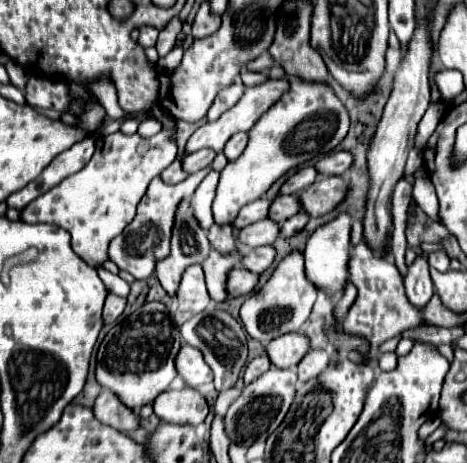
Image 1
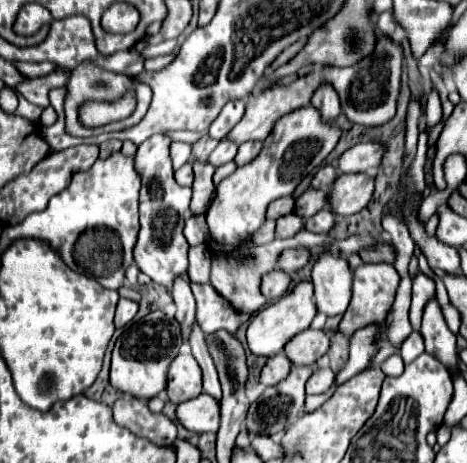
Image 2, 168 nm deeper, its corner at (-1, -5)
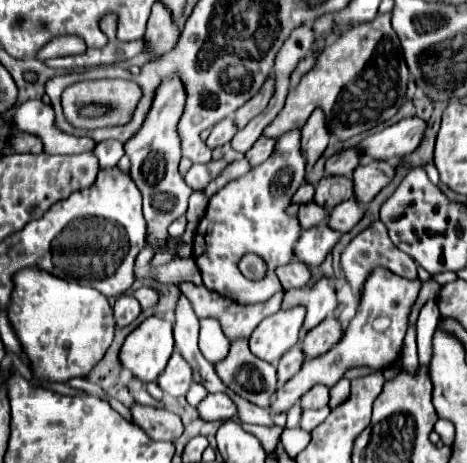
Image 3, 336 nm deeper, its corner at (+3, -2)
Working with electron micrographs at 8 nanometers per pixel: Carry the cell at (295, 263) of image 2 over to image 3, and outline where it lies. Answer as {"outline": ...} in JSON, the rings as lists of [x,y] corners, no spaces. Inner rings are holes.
{"outline":[[[318,224],[316,228],[308,228],[302,232],[294,254],[308,266],[318,266],[324,262],[328,252],[340,242],[342,232],[332,230],[328,224]]]}

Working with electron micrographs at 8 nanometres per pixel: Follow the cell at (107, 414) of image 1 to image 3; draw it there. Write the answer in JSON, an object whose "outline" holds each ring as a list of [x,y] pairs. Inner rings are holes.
{"outline":[[[134,404],[130,408],[130,412],[132,412],[134,422],[140,428],[144,428],[144,432],[152,440],[168,440],[168,442],[174,442],[184,432],[182,420],[174,412],[156,410],[152,406],[140,406],[140,404]]]}

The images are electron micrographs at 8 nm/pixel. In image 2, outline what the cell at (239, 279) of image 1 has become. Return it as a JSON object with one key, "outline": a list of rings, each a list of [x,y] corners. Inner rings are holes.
{"outline":[[[274,269],[274,271],[270,271],[270,273],[266,273],[266,275],[262,277],[260,291],[262,291],[262,295],[268,299],[268,303],[270,303],[270,301],[280,299],[280,297],[288,291],[288,285],[290,285],[290,277],[288,277],[284,271]]]}

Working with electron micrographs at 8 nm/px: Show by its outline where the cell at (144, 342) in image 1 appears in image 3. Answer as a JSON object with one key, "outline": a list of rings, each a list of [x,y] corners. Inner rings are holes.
{"outline":[[[146,318],[124,342],[120,362],[138,380],[154,382],[166,368],[174,350],[172,324],[164,318]]]}

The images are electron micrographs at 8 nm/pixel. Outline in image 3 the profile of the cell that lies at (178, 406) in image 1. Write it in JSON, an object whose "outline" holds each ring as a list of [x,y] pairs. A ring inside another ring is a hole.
{"outline":[[[226,392],[208,394],[206,400],[198,406],[198,412],[200,412],[202,420],[206,420],[206,422],[228,420],[228,418],[232,418],[232,416],[238,414],[236,404],[232,402],[232,398]]]}

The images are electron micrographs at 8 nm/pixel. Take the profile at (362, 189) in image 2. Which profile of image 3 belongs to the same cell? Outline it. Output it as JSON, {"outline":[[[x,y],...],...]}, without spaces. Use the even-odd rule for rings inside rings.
{"outline":[[[370,158],[368,162],[360,164],[354,172],[354,192],[356,192],[356,200],[360,200],[360,204],[368,204],[374,200],[374,196],[386,188],[392,178],[396,176],[396,166],[392,166],[386,160],[376,160]]]}

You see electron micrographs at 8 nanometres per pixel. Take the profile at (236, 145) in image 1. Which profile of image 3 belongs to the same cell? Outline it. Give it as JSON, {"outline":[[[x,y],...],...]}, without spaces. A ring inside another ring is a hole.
{"outline":[[[262,136],[262,138],[260,138],[260,140],[246,152],[248,162],[250,162],[252,166],[262,164],[264,160],[268,160],[268,156],[272,156],[274,146],[276,146],[276,140],[274,140],[274,138],[266,138],[266,136]]]}

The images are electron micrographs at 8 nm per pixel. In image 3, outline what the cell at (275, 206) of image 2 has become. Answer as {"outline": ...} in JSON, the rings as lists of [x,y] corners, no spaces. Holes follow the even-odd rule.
{"outline":[[[302,184],[300,188],[298,188],[298,192],[294,194],[294,198],[292,198],[292,202],[294,204],[306,204],[308,200],[312,200],[312,196],[314,196],[314,184]]]}

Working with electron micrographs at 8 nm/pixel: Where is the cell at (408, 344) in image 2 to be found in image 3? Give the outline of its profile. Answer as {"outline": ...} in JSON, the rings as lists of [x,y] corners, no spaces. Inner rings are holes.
{"outline":[[[428,300],[418,316],[416,328],[418,328],[418,358],[422,366],[430,366],[432,360],[432,338],[434,338],[434,330],[438,326],[440,320],[440,312],[436,308],[434,300]]]}

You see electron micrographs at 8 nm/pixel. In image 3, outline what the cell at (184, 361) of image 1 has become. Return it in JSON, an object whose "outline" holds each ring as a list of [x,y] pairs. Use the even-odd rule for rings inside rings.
{"outline":[[[176,348],[168,366],[158,376],[158,386],[168,392],[170,396],[184,396],[192,384],[192,368],[190,364],[180,356],[180,350]]]}

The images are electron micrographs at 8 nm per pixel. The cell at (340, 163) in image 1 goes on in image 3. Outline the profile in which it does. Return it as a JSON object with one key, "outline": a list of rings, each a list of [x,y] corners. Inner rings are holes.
{"outline":[[[404,118],[394,126],[388,126],[378,134],[368,136],[360,144],[360,150],[366,156],[396,162],[420,146],[420,142],[424,140],[424,132],[426,122],[422,118]]]}

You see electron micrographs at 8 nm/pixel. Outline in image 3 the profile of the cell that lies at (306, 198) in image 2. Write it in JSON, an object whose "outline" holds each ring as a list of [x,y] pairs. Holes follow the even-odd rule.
{"outline":[[[326,176],[316,184],[316,196],[314,202],[332,210],[336,204],[350,200],[354,196],[352,192],[352,180],[346,176]]]}

